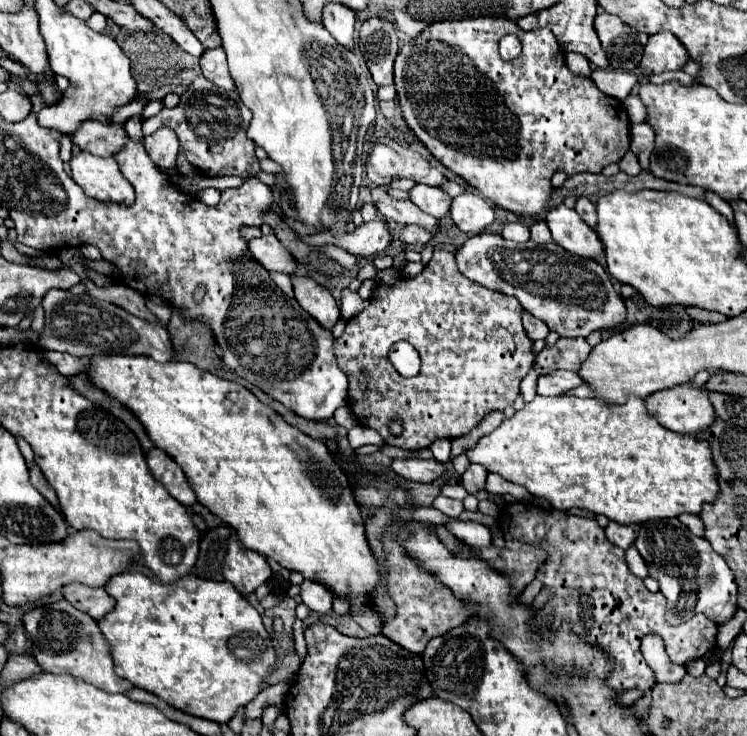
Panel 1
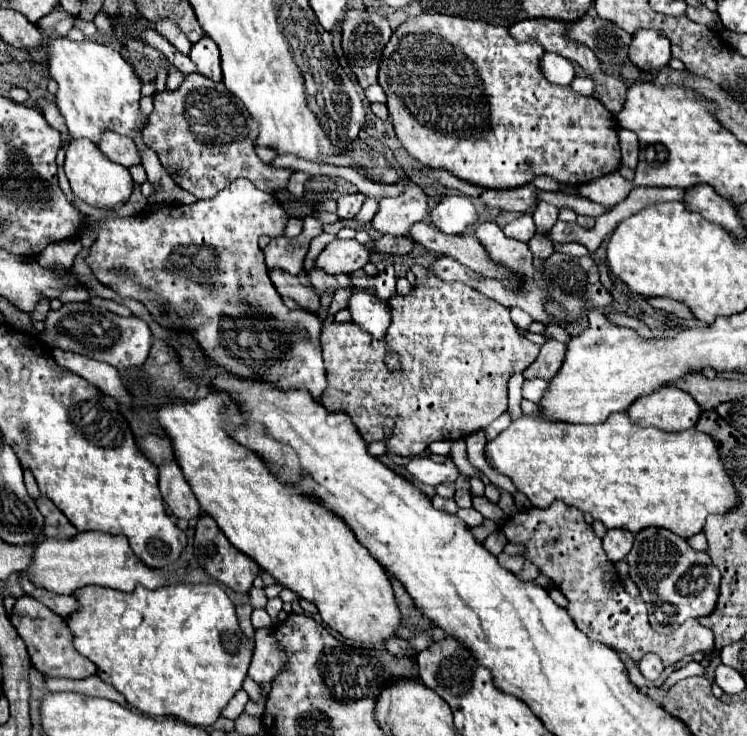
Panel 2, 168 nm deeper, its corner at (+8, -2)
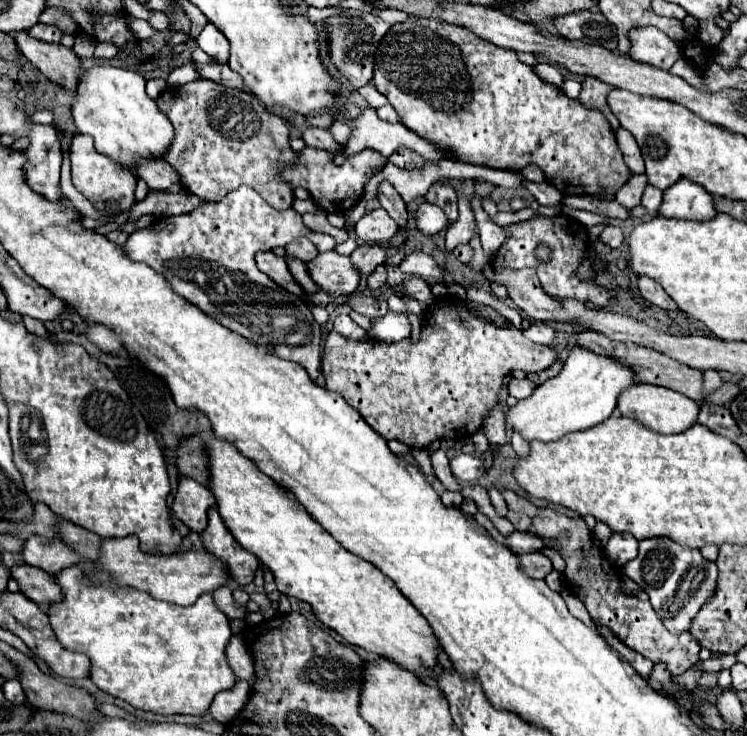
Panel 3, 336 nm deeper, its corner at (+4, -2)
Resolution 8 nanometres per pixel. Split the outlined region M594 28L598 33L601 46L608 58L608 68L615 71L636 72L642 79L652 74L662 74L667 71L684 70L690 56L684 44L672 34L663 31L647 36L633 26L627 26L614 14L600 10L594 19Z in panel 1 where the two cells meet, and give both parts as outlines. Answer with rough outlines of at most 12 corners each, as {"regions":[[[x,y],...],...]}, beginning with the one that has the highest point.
{"regions":[[[603,10],[608,68],[636,72],[649,36]],[[672,32],[649,36],[636,74],[684,70],[688,51]]]}

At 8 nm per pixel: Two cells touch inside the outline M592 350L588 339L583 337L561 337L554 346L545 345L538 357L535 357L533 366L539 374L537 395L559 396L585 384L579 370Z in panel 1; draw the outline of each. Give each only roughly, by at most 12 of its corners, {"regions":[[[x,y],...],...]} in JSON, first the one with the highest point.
{"regions":[[[560,338],[535,357],[539,375],[579,372],[593,347],[587,338]],[[579,372],[539,375],[537,395],[559,396],[582,386]]]}

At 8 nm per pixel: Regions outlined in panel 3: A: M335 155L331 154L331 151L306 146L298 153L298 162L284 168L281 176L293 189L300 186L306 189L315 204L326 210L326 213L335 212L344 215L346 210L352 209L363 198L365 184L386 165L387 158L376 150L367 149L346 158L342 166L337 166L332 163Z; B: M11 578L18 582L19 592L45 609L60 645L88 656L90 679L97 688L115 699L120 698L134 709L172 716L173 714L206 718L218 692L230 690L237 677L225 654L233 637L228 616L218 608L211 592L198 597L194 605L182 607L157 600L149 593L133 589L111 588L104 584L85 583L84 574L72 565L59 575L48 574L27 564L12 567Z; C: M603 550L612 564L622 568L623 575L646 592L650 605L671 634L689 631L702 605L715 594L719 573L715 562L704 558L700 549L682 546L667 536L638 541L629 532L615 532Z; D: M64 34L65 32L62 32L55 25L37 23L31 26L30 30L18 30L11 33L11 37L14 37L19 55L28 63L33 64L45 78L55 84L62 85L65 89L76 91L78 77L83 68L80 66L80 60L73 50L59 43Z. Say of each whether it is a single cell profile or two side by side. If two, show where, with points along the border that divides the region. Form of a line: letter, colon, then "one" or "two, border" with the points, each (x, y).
A: one
B: two, border (55, 575), (55, 581), (61, 588), (63, 597), (60, 601), (44, 608)
C: two, border (639, 541), (637, 554), (622, 568)
D: two, border (28, 30), (31, 35), (38, 39), (58, 43)

